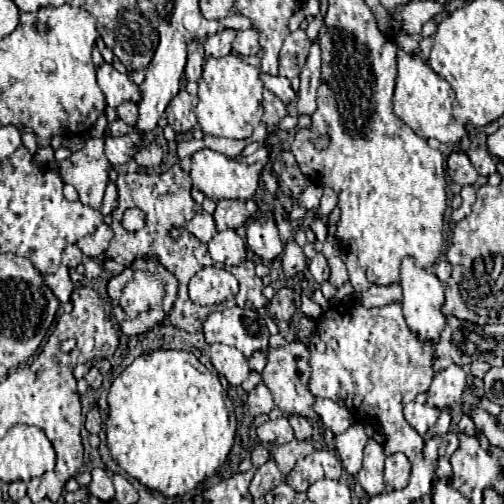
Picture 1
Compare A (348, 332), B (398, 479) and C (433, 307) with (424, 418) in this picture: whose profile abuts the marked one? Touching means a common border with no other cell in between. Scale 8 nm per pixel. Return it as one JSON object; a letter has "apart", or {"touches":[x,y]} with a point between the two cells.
{"A":{"touches":[407,420]},"B":"apart","C":"apart"}

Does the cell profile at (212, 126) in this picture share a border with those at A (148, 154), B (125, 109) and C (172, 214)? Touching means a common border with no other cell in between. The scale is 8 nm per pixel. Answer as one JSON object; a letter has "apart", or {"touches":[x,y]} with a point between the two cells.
{"A":"apart","B":"apart","C":"apart"}

